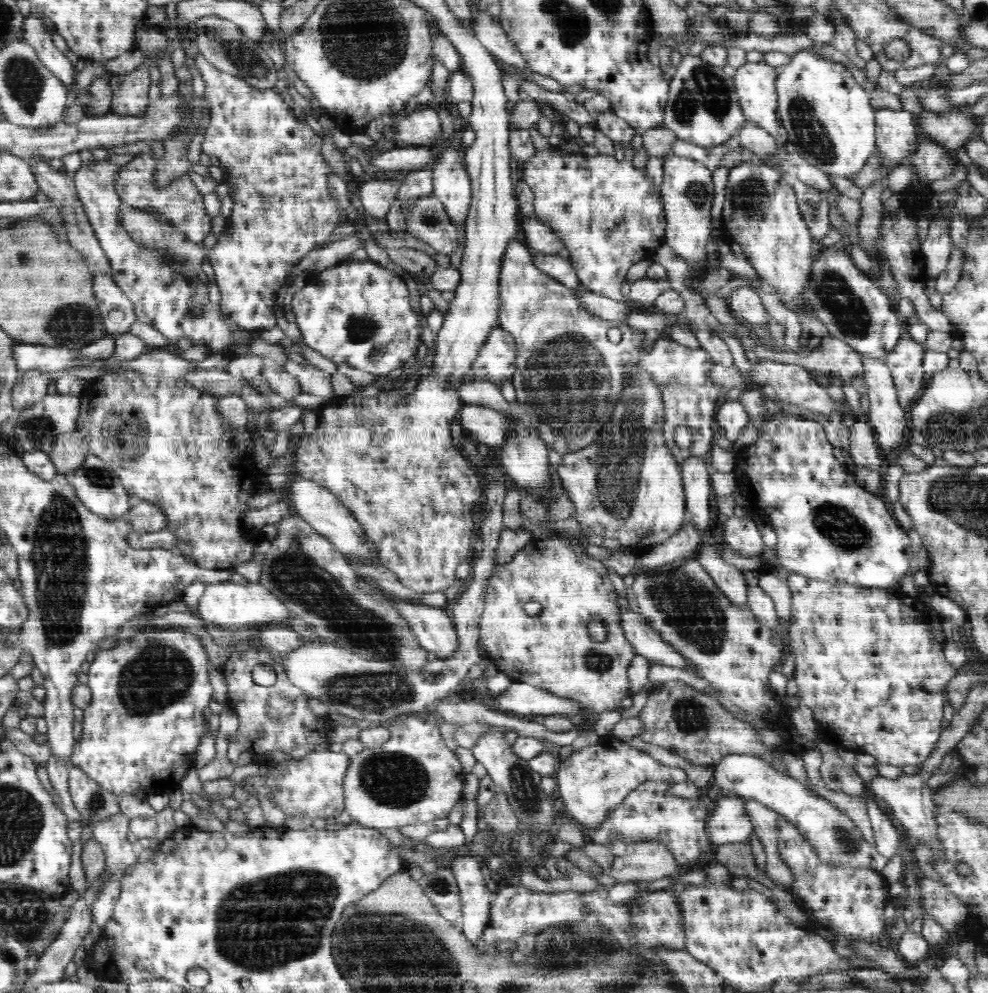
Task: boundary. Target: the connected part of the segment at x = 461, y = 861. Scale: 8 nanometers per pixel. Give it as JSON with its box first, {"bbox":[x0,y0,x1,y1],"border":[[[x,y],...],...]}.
{"bbox":[449,856,495,944],"border":[[[457,856],[449,868],[454,874],[460,890],[463,912],[463,934],[476,944],[483,936],[489,921],[490,907],[495,894],[486,886],[480,862],[476,857]]]}

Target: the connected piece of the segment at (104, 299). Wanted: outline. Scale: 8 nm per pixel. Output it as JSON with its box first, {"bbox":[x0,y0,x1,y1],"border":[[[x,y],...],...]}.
{"bbox":[92,275,137,336],"border":[[[101,275],[92,279],[98,311],[108,336],[129,333],[137,322],[134,306],[113,277]]]}

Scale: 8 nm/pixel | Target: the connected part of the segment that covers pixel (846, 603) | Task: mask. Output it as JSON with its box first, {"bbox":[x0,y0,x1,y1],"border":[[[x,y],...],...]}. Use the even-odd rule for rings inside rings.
{"bbox":[786,572,958,767],"border":[[[790,572],[787,584],[792,591],[791,617],[789,622],[788,636],[790,643],[786,651],[794,654],[793,678],[796,681],[798,691],[796,697],[814,711],[814,720],[817,724],[817,734],[825,745],[853,751],[854,753],[865,753],[871,755],[883,765],[895,767],[919,766],[926,762],[936,748],[940,735],[942,734],[942,712],[944,710],[944,688],[948,681],[957,673],[958,669],[952,666],[944,656],[944,646],[947,643],[942,629],[943,617],[936,613],[929,602],[922,601],[918,596],[909,597],[897,591],[882,590],[881,588],[864,588],[855,584],[837,584],[814,580],[801,574]]]}

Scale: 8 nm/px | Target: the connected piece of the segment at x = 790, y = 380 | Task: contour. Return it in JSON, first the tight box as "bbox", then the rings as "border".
{"bbox":[751,360,839,417],"border":[[[757,360],[757,363],[752,364],[751,382],[754,387],[762,387],[768,384],[774,388],[776,396],[780,402],[786,405],[794,405],[798,408],[804,408],[814,414],[822,414],[830,417],[832,412],[837,410],[839,404],[830,398],[827,388],[814,381],[810,371],[804,367],[796,366],[795,364],[787,364],[780,362],[772,362],[769,360]]]}

